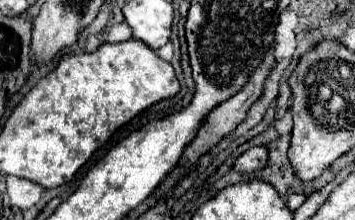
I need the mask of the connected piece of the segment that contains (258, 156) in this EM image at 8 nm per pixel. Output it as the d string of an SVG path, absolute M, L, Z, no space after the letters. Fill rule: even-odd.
M260 145L260 147L252 147L246 153L242 153L236 159L234 169L238 173L252 173L252 171L258 171L258 169L266 167L266 163L268 163L268 149Z

